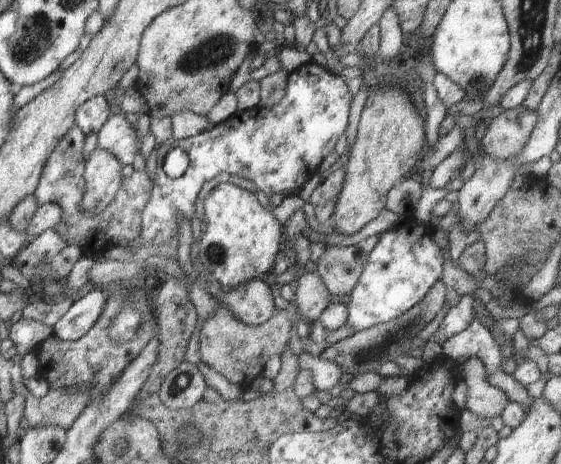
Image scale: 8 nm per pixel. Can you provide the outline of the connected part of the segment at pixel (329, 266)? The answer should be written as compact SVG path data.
M381 235L371 236L347 247L329 246L326 242L322 244L324 251L315 257L315 272L322 278L332 297L350 295Z

